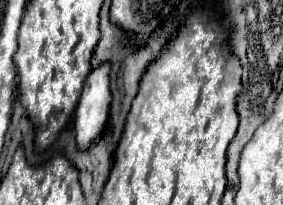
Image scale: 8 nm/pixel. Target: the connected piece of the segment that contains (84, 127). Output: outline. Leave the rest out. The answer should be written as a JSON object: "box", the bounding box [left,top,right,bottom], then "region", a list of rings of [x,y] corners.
{"box":[75,69,109,151],"region":[[[93,69],[85,79],[75,111],[77,147],[87,151],[105,129],[109,117],[109,69]]]}

